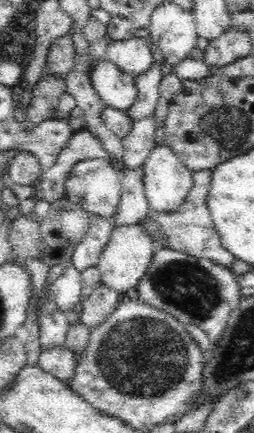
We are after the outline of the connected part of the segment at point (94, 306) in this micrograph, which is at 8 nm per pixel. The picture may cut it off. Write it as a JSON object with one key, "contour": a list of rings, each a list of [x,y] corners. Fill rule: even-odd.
{"contour":[[[99,283],[91,295],[82,302],[83,311],[79,321],[89,328],[101,323],[115,309],[120,293]]]}

